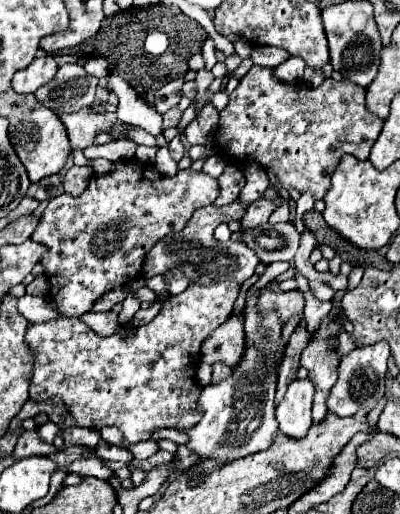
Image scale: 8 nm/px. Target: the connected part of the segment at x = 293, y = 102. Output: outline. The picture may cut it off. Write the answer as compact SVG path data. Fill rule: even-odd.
M255 65L237 85L237 89L229 95L229 105L221 111L219 129L215 135L217 145L233 157L259 163L265 169L271 169L281 187L269 187L263 197L279 197L281 189L287 191L291 187L301 193L311 191L315 199L323 199L331 187L331 175L339 165L343 155L353 155L357 159L367 159L373 143L381 133L383 121L371 115L365 107L365 89L351 85L351 81L335 81L325 79L321 87L313 89L307 85L287 85L275 79L273 69Z

